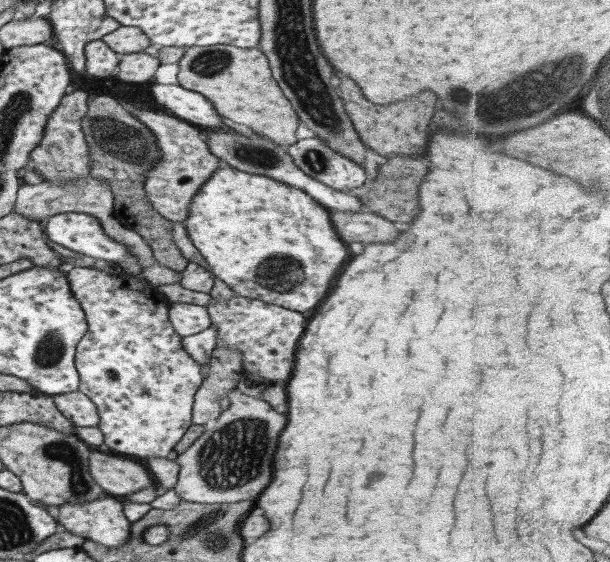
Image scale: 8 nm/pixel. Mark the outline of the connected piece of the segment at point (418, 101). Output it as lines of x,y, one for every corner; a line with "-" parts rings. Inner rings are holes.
346,76
342,78
340,92
342,92
344,110
364,145
387,158
390,156
407,157
409,154
426,152
428,122
432,120
434,106
436,106
436,94
434,92
426,90
426,92
422,92
410,100
398,102
398,104
389,103
385,107
376,105
376,110
374,110
374,108
370,108
370,102
366,104
366,100
362,100
362,92
358,92
358,90
360,90
358,84
354,84
350,78
346,78
-
402,110
408,110
408,112
402,112

